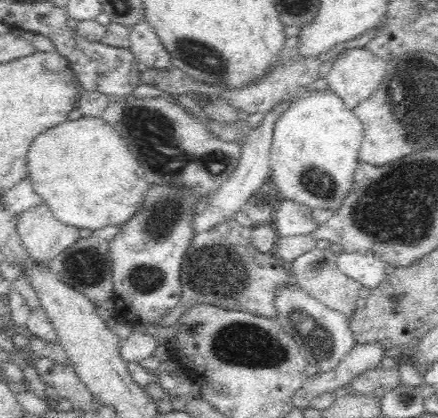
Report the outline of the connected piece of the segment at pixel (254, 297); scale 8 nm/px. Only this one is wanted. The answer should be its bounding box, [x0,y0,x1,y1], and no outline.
[160,219,295,327]

